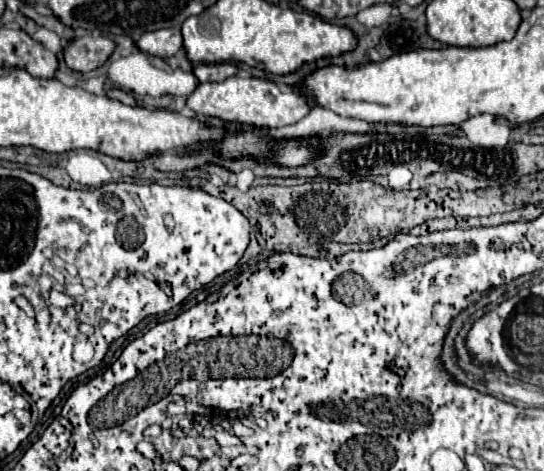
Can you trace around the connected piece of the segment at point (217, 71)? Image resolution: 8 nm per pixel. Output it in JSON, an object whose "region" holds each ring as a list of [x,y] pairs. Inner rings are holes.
{"region":[[[198,63],[194,65],[194,75],[200,83],[206,81],[224,81],[238,73],[238,67],[234,63]]]}

